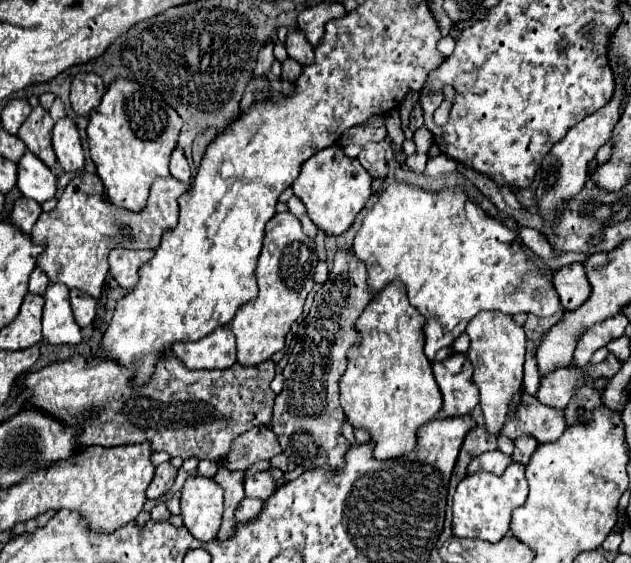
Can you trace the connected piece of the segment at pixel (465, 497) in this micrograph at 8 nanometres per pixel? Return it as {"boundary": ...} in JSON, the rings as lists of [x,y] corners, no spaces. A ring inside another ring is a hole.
{"boundary":[[[516,461],[508,465],[504,475],[494,473],[474,473],[464,477],[454,493],[454,519],[452,519],[452,533],[456,537],[472,537],[484,539],[488,543],[500,541],[508,531],[508,521],[512,509],[524,505],[528,497],[528,483],[524,477],[526,467],[518,465]]]}

